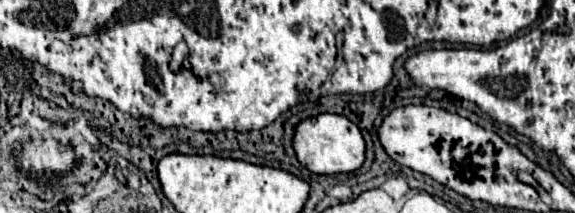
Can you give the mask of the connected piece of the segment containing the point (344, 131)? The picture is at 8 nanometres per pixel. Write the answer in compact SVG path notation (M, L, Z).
M320 114L316 118L308 118L302 124L298 124L294 134L294 150L298 162L314 174L356 172L366 158L366 144L358 126L354 126L346 116L338 114Z

